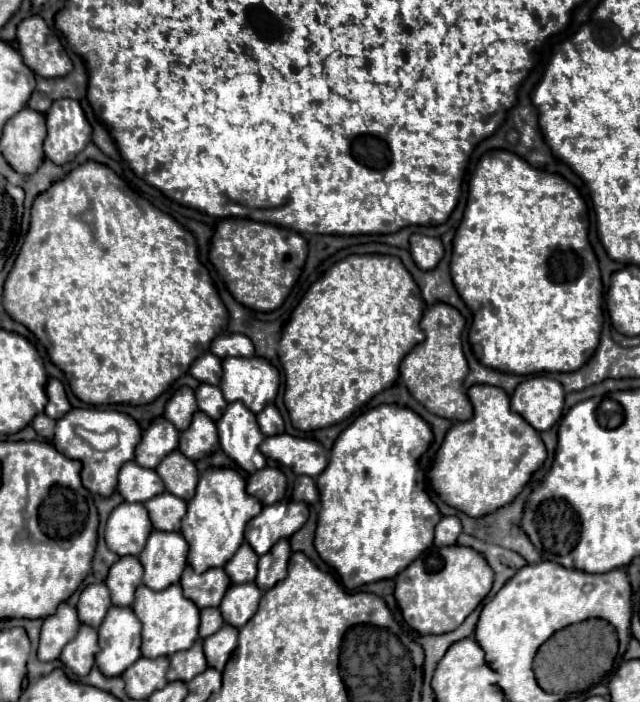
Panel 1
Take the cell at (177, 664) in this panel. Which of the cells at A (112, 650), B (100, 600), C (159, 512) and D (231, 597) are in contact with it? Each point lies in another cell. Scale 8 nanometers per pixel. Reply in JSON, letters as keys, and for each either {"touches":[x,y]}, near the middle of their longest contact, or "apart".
{"A":"apart","B":"apart","C":"apart","D":"apart"}

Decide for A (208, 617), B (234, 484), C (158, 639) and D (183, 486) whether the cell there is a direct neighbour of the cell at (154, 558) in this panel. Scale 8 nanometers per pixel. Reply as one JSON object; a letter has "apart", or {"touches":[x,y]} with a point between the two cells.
{"A":"apart","B":{"touches":[187,544]},"C":{"touches":[159,589]},"D":"apart"}

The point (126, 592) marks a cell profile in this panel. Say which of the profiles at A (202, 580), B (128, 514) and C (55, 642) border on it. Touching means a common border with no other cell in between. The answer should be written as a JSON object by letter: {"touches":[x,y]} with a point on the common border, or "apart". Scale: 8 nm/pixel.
{"A":"apart","B":{"touches":[129,554]},"C":"apart"}

